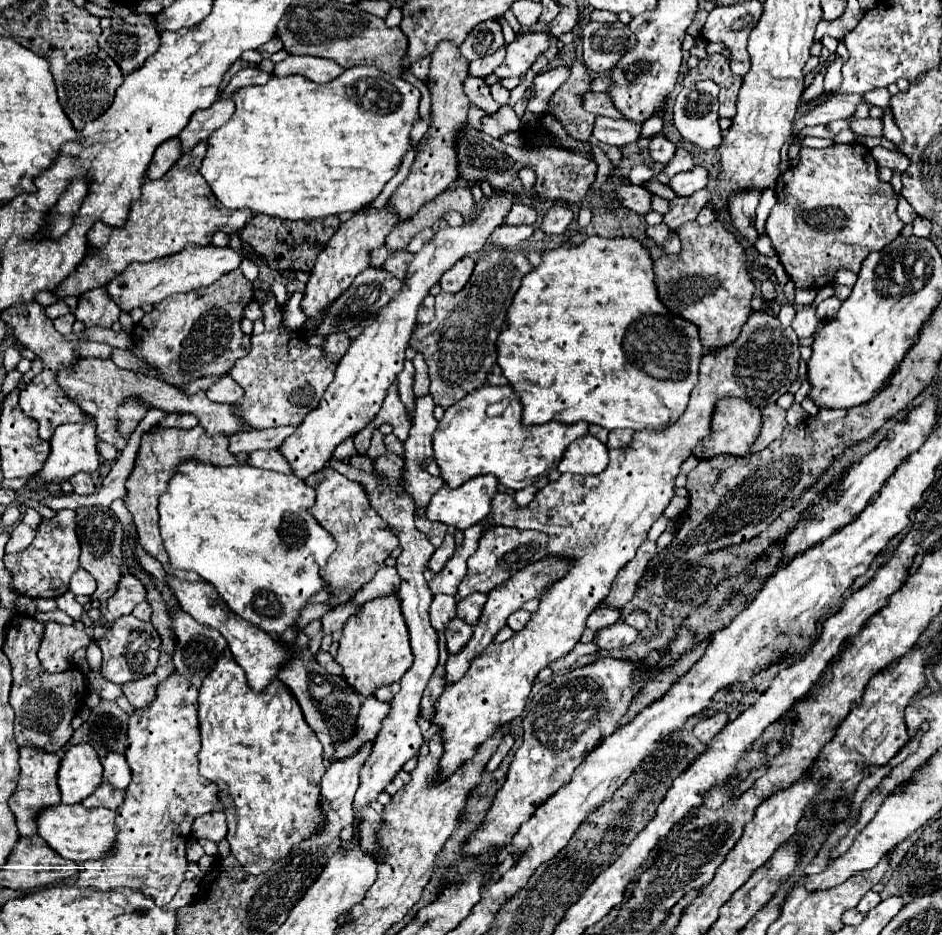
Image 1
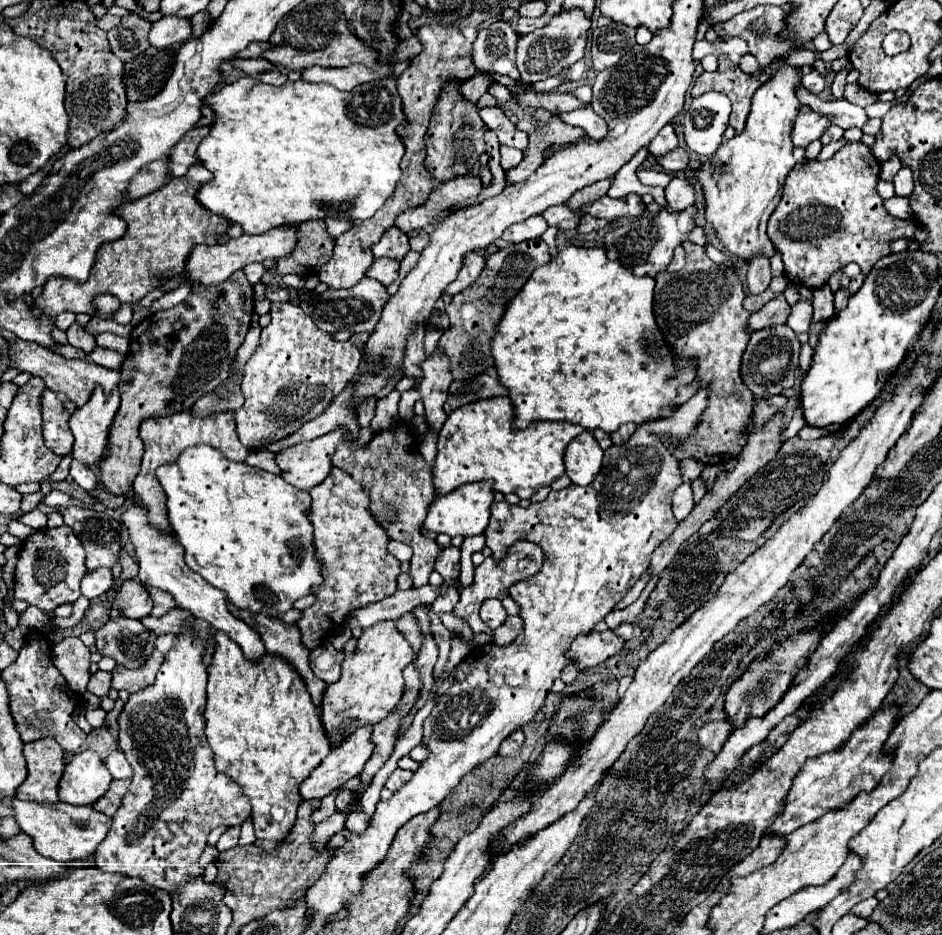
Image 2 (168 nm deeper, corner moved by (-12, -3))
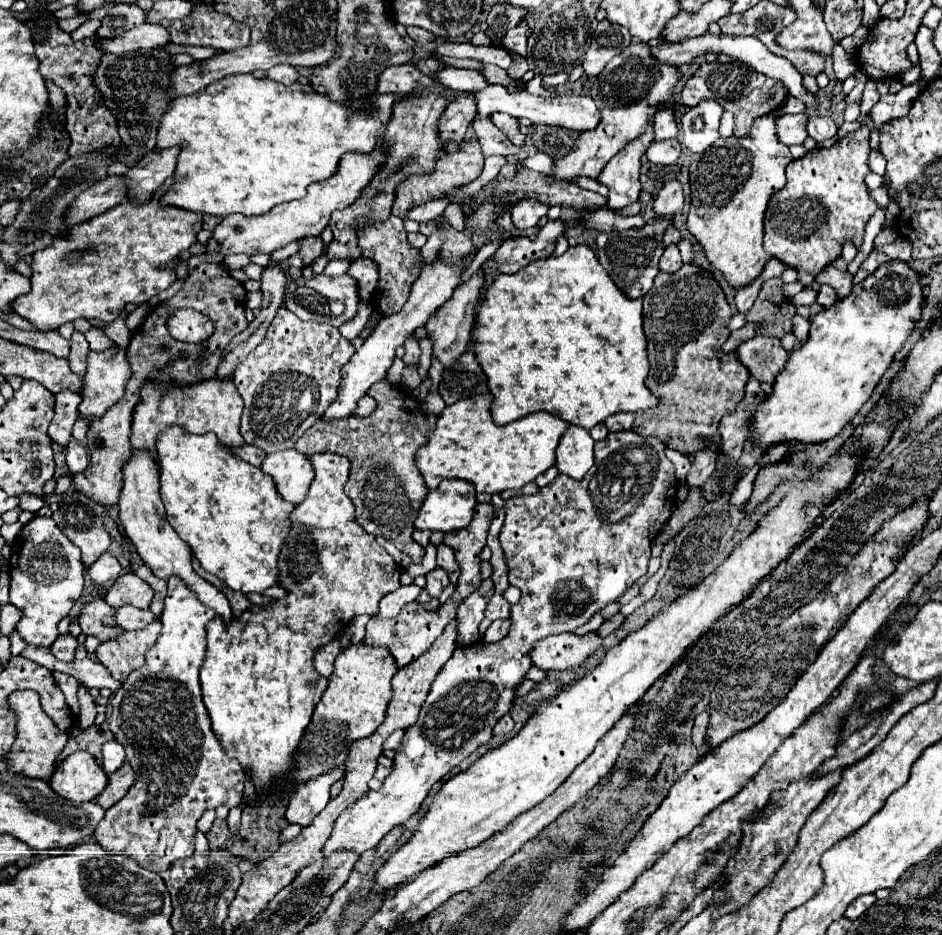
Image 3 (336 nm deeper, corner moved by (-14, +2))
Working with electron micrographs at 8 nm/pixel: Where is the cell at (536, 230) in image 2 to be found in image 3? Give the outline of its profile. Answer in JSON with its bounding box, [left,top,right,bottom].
[511,199,549,229]

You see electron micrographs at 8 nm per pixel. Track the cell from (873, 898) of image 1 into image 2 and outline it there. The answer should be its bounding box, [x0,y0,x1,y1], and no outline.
[851,896,879,918]

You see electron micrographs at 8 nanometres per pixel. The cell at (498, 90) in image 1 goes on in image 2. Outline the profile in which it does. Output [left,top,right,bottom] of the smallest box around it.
[489,82,513,106]

